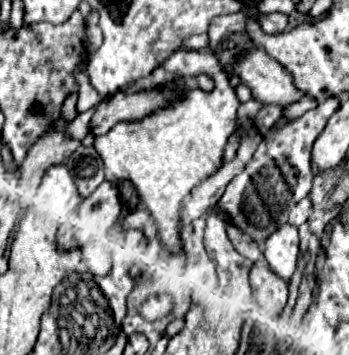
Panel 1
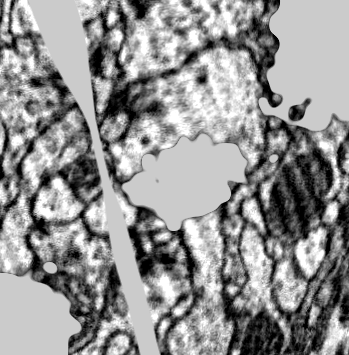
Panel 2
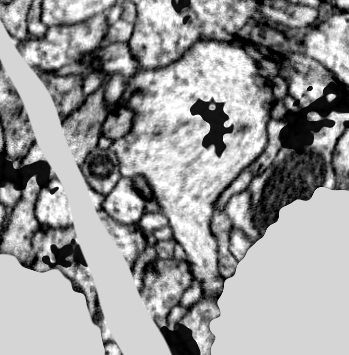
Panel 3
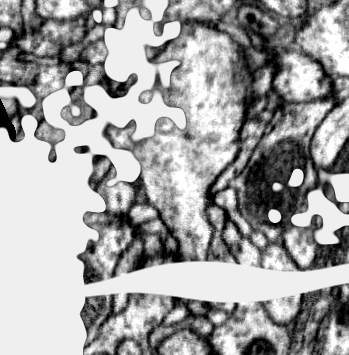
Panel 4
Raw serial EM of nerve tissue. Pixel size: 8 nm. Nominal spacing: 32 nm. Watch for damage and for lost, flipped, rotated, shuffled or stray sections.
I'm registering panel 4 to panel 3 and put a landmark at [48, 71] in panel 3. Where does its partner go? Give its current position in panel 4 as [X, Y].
[39, 60]

